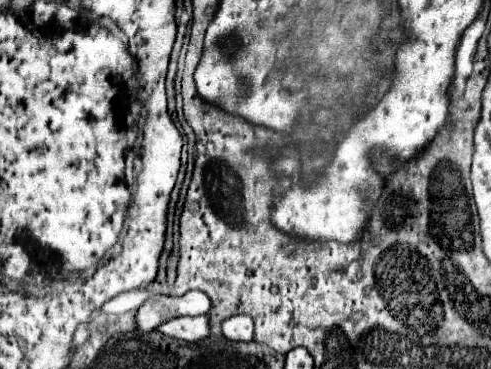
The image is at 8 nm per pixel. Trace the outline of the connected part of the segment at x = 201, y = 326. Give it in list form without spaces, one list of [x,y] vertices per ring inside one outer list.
[[[181,316],[173,318],[157,328],[165,336],[185,340],[185,342],[199,342],[211,334],[209,316]]]

